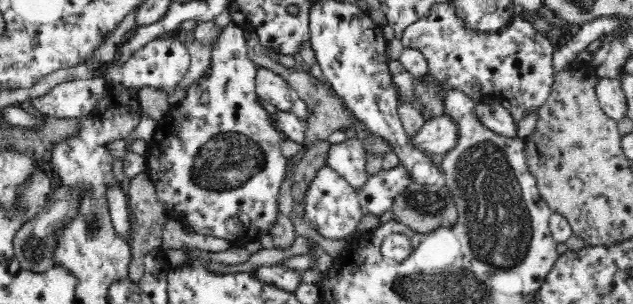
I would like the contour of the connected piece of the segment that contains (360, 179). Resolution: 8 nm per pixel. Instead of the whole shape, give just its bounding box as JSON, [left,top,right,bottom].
[326,136,371,190]

